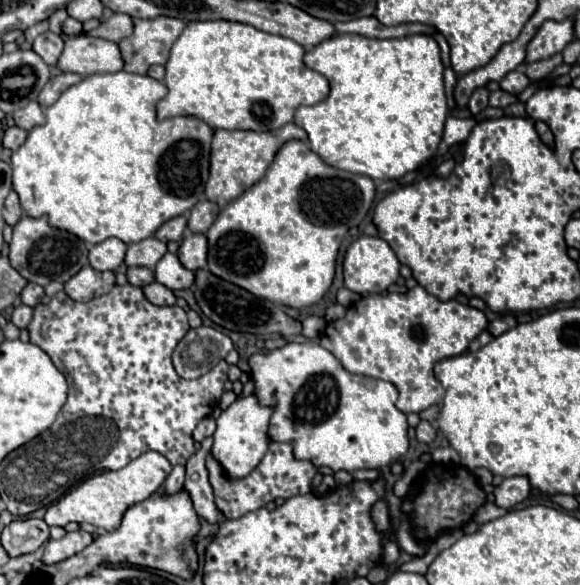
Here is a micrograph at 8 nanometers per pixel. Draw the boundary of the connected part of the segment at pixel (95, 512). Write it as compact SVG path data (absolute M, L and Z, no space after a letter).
M147 451L119 471L105 471L105 473L99 473L99 475L83 481L77 489L73 489L71 493L61 497L57 503L53 503L47 509L45 523L65 527L67 523L75 521L75 523L91 523L105 531L115 531L121 523L123 513L131 505L141 503L147 497L151 497L151 493L155 493L155 489L163 485L163 481L171 473L171 469L173 469L171 463L161 453Z

